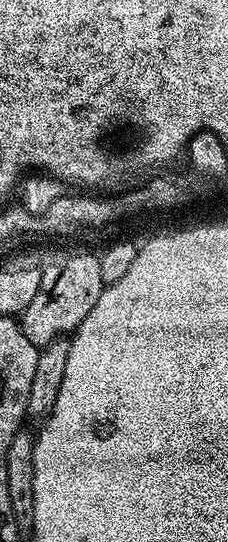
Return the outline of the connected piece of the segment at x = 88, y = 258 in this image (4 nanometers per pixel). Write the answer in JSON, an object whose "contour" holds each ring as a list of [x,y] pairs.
{"contour":[[[95,252],[68,253],[61,261],[43,266],[38,295],[30,299],[30,307],[26,307],[18,317],[26,339],[30,339],[30,343],[37,347],[43,347],[71,334],[80,326],[82,319],[90,315],[94,303],[98,303],[98,295],[102,295],[104,286],[100,259]]]}

